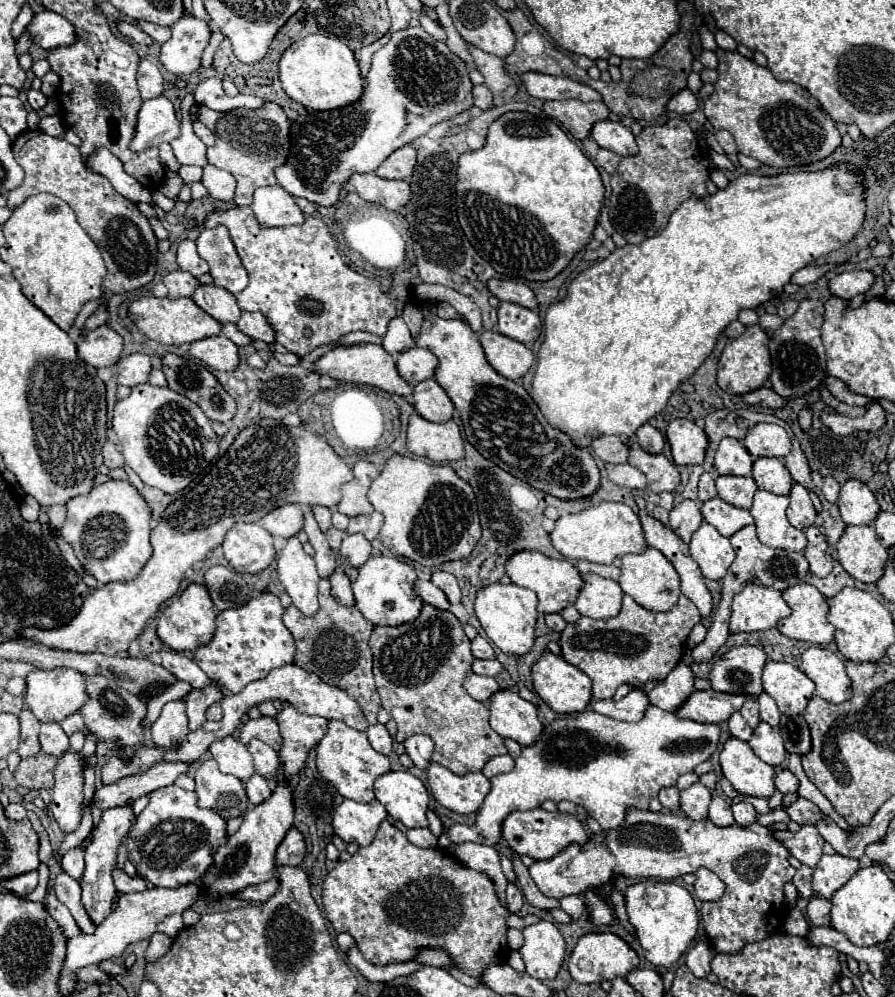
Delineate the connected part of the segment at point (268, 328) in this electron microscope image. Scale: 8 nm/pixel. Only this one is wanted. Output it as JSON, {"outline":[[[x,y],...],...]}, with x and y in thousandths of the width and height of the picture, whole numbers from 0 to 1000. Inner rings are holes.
{"outline":[[[270,313],[266,321],[266,329],[286,341],[295,341],[299,345],[308,343],[308,331],[293,313]]]}

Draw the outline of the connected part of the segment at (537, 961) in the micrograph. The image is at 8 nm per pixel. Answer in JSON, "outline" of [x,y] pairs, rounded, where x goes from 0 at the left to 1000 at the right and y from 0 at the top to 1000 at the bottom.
{"outline":[[[610,923],[585,931],[585,949],[581,951],[588,975],[601,983],[621,981],[630,963],[630,939]]]}

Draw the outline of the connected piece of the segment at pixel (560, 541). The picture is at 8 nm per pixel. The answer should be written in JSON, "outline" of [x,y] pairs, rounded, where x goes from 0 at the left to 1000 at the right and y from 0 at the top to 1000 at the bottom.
{"outline":[[[673,504],[655,510],[653,514],[626,518],[621,522],[621,530],[615,534],[615,540],[619,550],[628,554],[630,560],[659,562],[666,566],[684,566],[684,562],[691,558],[715,556],[724,550],[713,516],[693,504]]]}

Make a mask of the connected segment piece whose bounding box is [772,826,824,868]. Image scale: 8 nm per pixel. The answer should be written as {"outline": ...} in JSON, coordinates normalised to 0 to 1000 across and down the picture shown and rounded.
{"outline":[[[896,828],[889,837],[885,837],[883,832],[876,835],[876,832],[863,830],[863,837],[896,867],[903,867],[905,871],[914,869],[914,863],[918,859],[921,843],[918,843],[918,839],[916,839],[912,828]]]}

